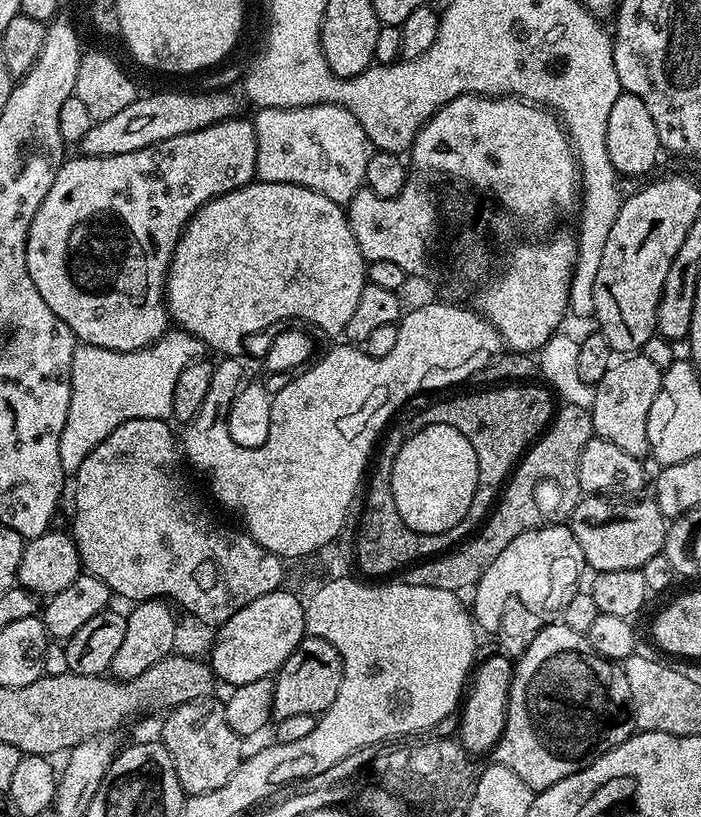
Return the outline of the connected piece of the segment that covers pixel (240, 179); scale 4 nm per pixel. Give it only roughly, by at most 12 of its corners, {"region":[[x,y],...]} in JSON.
{"region":[[223,120],[61,164],[26,270],[80,344],[165,335],[176,244],[253,183]]}

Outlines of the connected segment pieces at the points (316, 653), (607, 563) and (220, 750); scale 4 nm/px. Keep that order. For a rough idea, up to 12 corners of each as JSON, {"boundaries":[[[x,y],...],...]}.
{"boundaries":[[[305,635],[274,676],[272,720],[319,717],[338,698],[342,658]],[[596,494],[570,527],[593,573],[641,568],[664,551],[669,521],[655,499],[617,520]],[[219,699],[191,700],[158,733],[188,796],[230,782],[242,738]]]}

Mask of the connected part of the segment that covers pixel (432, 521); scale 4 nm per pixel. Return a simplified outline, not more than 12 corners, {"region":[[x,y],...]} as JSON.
{"region":[[454,426],[411,433],[394,506],[427,536],[476,500],[478,458]]}

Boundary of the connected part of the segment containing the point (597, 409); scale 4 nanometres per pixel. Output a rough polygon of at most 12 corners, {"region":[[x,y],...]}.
{"region":[[617,359],[594,386],[595,435],[647,457],[661,368]]}

